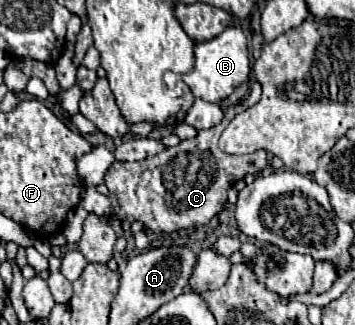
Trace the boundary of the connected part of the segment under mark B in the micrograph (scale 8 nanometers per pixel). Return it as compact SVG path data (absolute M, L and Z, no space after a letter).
M229 26L225 32L219 36L199 42L195 46L195 68L189 74L183 74L181 80L191 88L195 98L207 100L207 102L219 102L227 98L237 86L241 86L251 72L251 62L249 62L249 50L247 50L247 38L241 28Z

